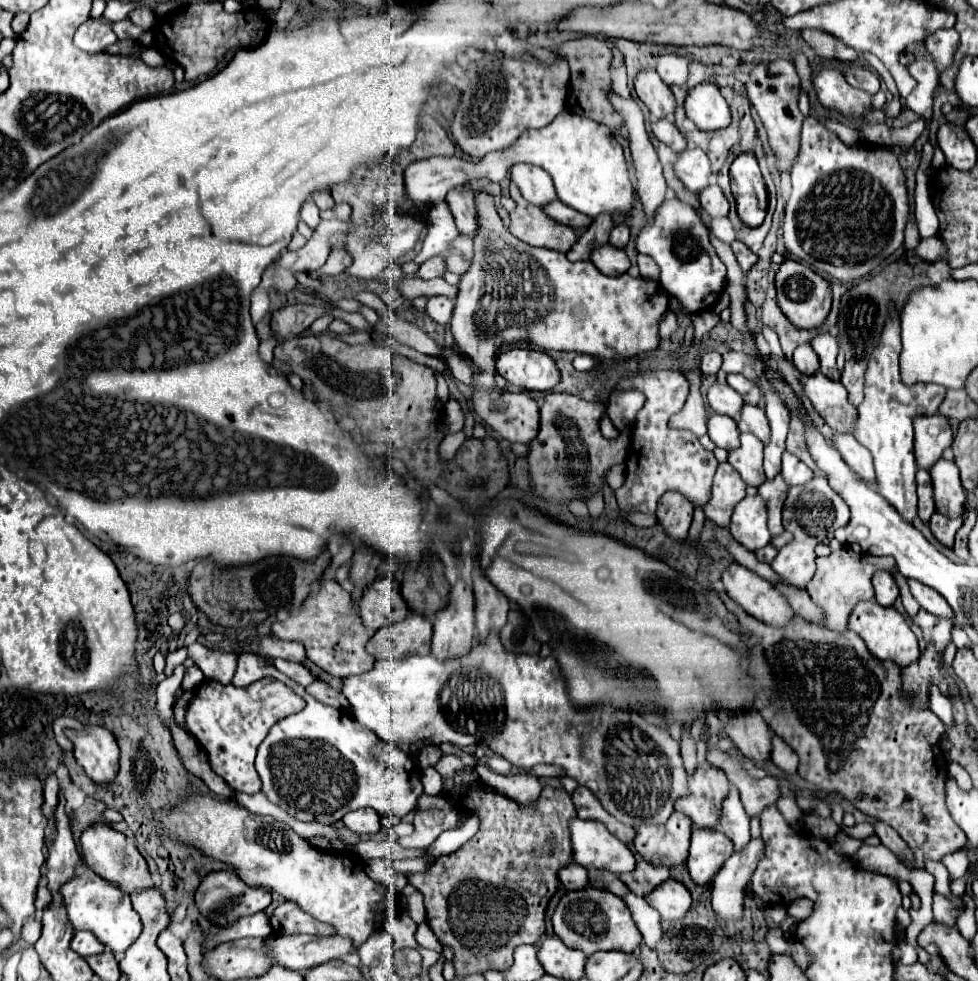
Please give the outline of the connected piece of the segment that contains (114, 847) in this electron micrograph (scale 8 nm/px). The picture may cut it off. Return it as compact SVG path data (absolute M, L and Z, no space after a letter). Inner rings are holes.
M97 822L97 824L93 824L93 826L83 830L79 842L81 842L81 856L83 856L83 860L101 878L119 884L129 894L133 894L133 892L137 892L141 888L153 886L145 858L139 854L137 846L125 838L125 834L113 830L111 826L103 824L103 822Z

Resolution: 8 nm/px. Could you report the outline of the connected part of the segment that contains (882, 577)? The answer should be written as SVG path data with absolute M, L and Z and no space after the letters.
M875 572L873 574L873 588L875 588L875 600L881 606L893 606L893 602L899 596L899 588L889 572Z

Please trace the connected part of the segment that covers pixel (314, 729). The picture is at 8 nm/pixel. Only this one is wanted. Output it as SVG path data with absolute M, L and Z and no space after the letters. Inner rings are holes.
M239 654L231 684L249 686L265 676L281 680L307 702L301 712L279 720L259 746L255 768L263 782L261 790L273 804L285 808L297 820L317 820L321 824L335 824L347 812L359 808L373 808L379 814L395 814L399 818L415 808L423 786L419 768L409 754L381 742L375 732L359 724L351 714L313 698L303 686L281 674L273 662L263 656ZM325 768L329 770L329 778L317 780L319 776L315 772L323 772ZM321 796L327 800L321 800Z

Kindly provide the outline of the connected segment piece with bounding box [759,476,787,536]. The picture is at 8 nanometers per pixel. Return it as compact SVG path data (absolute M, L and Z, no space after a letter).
M775 476L773 480L765 480L759 486L759 494L763 496L763 500L767 502L767 508L769 508L769 532L771 532L771 536L777 536L785 530L781 524L781 508L783 508L783 500L787 496L787 486L781 476Z

